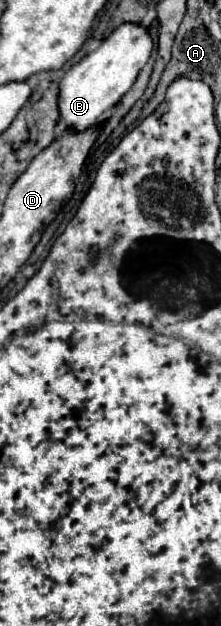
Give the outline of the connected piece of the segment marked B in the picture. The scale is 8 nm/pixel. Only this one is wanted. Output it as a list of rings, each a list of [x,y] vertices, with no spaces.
[[[123,23],[107,39],[101,41],[99,49],[75,63],[59,83],[59,123],[73,127],[75,131],[87,131],[93,125],[101,125],[119,99],[131,89],[139,71],[147,63],[153,49],[153,41],[147,29],[135,23]]]

